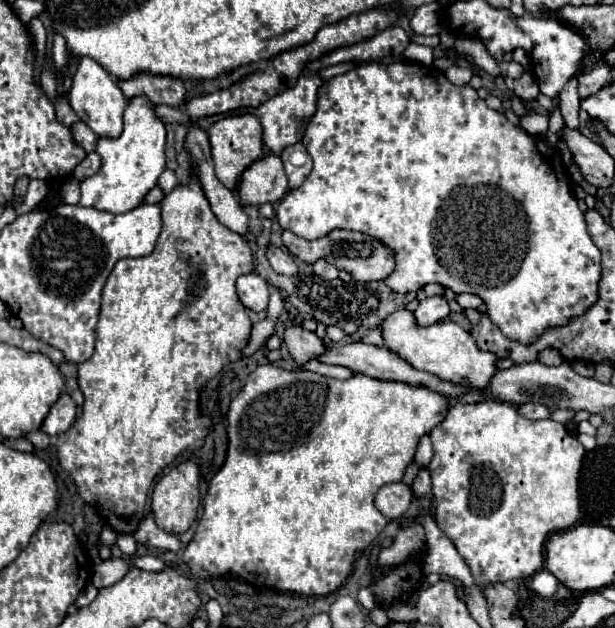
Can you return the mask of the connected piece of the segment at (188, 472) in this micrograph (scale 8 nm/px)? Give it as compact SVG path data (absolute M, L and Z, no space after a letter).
M184 461L176 467L172 467L154 487L152 491L152 511L154 511L154 519L156 525L168 533L184 533L192 521L196 519L198 513L198 505L200 505L200 491L198 491L198 483L200 483L200 469L194 461Z

